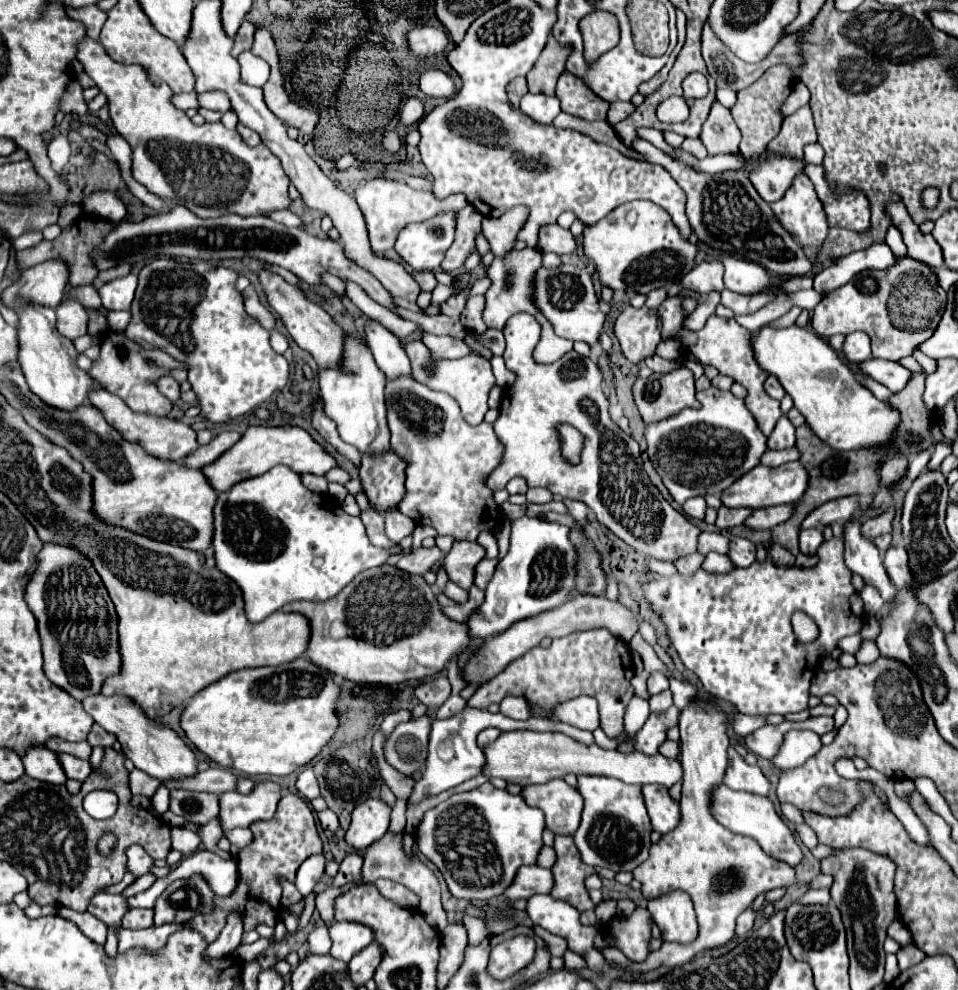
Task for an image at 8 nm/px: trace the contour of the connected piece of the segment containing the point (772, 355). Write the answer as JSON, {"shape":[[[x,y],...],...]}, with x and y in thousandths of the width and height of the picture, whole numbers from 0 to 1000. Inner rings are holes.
{"shape":[[[795,329],[785,339],[785,354],[793,372],[810,380],[820,398],[827,400],[829,410],[839,418],[850,438],[871,455],[927,448],[927,440],[931,440],[931,432],[935,432],[939,422],[937,416],[927,412],[923,406],[912,402],[910,396],[898,390],[889,374],[875,362],[866,347],[848,333],[835,329]]]}

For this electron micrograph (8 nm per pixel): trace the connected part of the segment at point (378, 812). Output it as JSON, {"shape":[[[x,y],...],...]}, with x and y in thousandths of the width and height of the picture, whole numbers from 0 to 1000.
{"shape":[[[384,808],[370,816],[367,832],[361,838],[361,853],[370,859],[382,859],[397,848],[407,832],[407,814],[399,808]]]}

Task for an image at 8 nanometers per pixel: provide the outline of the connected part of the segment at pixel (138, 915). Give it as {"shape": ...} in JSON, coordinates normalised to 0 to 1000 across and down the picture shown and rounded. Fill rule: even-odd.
{"shape":[[[140,917],[134,919],[132,925],[127,927],[127,937],[136,937],[136,939],[144,939],[144,937],[157,937],[159,935],[159,919],[148,919],[148,917]]]}

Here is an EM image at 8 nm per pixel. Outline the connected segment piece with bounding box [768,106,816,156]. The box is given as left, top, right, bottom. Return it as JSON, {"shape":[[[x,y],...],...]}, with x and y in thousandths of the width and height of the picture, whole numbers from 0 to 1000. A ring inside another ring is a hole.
{"shape":[[[839,107],[817,121],[813,135],[802,149],[825,158],[837,158],[837,149],[848,143],[852,143],[852,129],[843,115],[843,107]]]}

